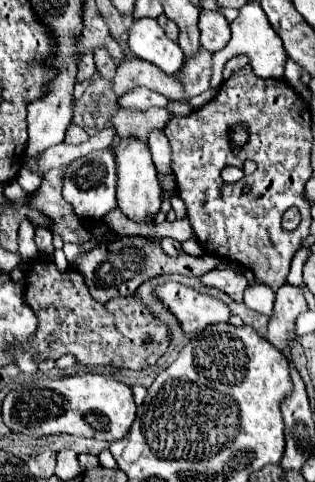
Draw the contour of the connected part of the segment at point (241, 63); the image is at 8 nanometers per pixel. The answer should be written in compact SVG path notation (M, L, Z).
M237 55L233 56L231 59L227 61L225 64L223 71L222 71L222 76L224 80L229 79L231 75L233 74L233 71L242 69L246 65L249 64L249 59L245 55Z

